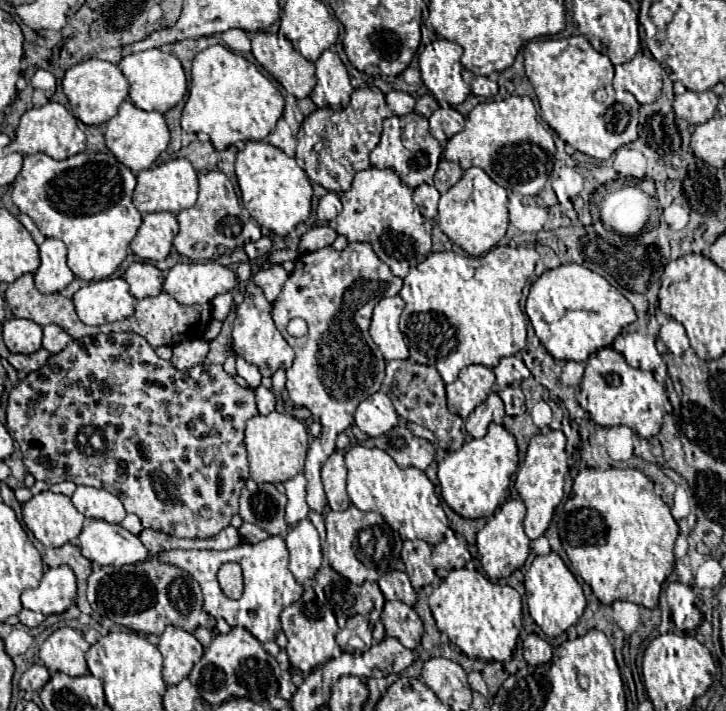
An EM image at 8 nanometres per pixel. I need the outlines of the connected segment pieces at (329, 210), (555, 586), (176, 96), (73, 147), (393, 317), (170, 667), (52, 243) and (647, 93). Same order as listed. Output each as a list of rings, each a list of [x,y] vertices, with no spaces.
[[[329,192],[325,194],[321,200],[319,200],[319,206],[317,206],[317,216],[319,218],[333,218],[337,212],[341,210],[341,200],[335,192]]]
[[[555,552],[547,556],[537,556],[533,560],[531,568],[525,572],[525,592],[527,592],[527,608],[531,618],[549,638],[559,636],[569,626],[573,626],[583,614],[587,604],[579,582]]]
[[[159,48],[129,54],[129,56],[121,58],[121,62],[117,66],[119,66],[119,70],[125,74],[125,78],[131,84],[131,88],[129,88],[131,102],[137,108],[141,108],[141,110],[147,110],[147,112],[157,110],[157,112],[165,114],[187,92],[187,78],[185,78],[185,72],[181,68],[181,62],[173,54],[163,52]]]
[[[49,100],[41,108],[31,108],[21,116],[19,128],[17,128],[17,138],[11,142],[11,148],[19,154],[37,154],[43,152],[55,160],[65,160],[73,154],[83,152],[87,146],[85,134],[79,130],[75,116],[61,104]]]
[[[389,296],[377,302],[371,318],[371,338],[383,352],[385,360],[407,358],[409,350],[399,330],[399,316],[405,308],[401,296]]]
[[[167,626],[161,634],[159,652],[163,654],[163,680],[165,684],[179,684],[179,680],[187,678],[191,668],[203,656],[203,646],[197,638],[183,628]]]
[[[47,238],[39,246],[41,264],[35,272],[35,286],[41,294],[53,294],[61,292],[65,286],[69,286],[75,278],[75,274],[69,270],[65,262],[65,244],[57,238]]]
[[[639,52],[631,62],[615,66],[613,86],[631,92],[639,104],[653,104],[661,94],[661,64]]]

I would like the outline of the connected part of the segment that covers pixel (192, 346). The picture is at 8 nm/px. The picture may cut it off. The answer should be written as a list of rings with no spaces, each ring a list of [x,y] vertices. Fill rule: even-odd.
[[[185,340],[173,346],[173,358],[171,362],[175,364],[175,368],[185,370],[191,368],[195,364],[201,364],[207,356],[207,342],[205,340]]]

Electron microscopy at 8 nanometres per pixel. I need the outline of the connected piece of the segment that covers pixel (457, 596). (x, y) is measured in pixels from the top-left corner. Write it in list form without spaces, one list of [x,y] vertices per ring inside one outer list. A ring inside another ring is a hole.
[[[451,570],[439,584],[439,588],[433,590],[429,596],[429,608],[433,612],[433,618],[437,622],[437,628],[447,634],[449,642],[455,644],[461,652],[465,652],[469,658],[481,658],[481,660],[497,660],[497,662],[509,662],[513,656],[513,650],[517,646],[519,630],[515,628],[515,620],[521,620],[521,596],[515,588],[507,584],[495,584],[477,570]]]

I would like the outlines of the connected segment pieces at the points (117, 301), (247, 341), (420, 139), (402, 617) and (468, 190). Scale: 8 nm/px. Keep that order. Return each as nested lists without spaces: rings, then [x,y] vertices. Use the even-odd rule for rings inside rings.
[[[107,278],[99,282],[91,282],[73,294],[73,304],[81,322],[89,326],[101,326],[107,322],[119,322],[131,316],[135,298],[129,294],[129,284],[123,278]]]
[[[253,282],[247,284],[245,298],[237,306],[237,318],[235,318],[233,332],[235,332],[235,336],[233,336],[233,348],[235,348],[237,356],[245,358],[249,364],[259,366],[259,370],[261,370],[263,376],[273,376],[273,372],[277,368],[289,368],[291,366],[291,362],[295,358],[295,352],[283,340],[281,332],[275,328],[273,318],[271,318],[271,304],[263,296],[263,290],[259,286],[255,286]]]
[[[411,112],[407,116],[391,116],[383,122],[381,142],[371,152],[371,166],[391,168],[401,178],[401,182],[405,186],[415,190],[421,184],[433,184],[433,176],[435,176],[435,170],[437,170],[441,152],[443,152],[441,144],[429,132],[427,118]],[[407,132],[413,132],[413,136],[407,134]]]
[[[399,600],[385,602],[383,624],[385,624],[387,636],[397,638],[405,648],[415,650],[421,644],[423,622],[411,606],[407,606]]]
[[[481,168],[465,170],[463,178],[451,186],[439,200],[437,226],[467,254],[483,256],[487,254],[507,232],[509,214],[507,214],[507,190],[495,184]]]

